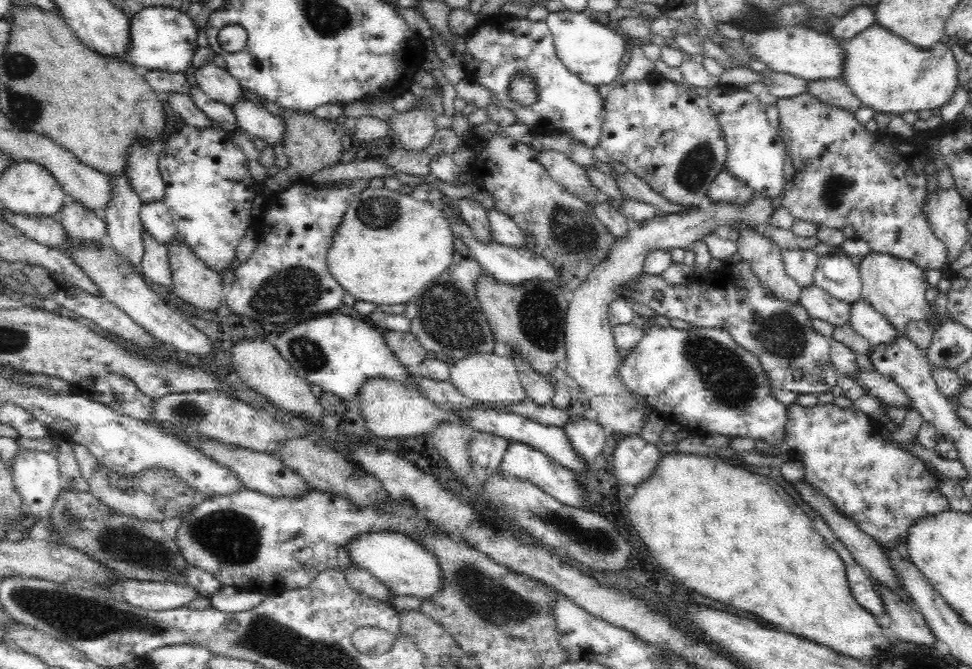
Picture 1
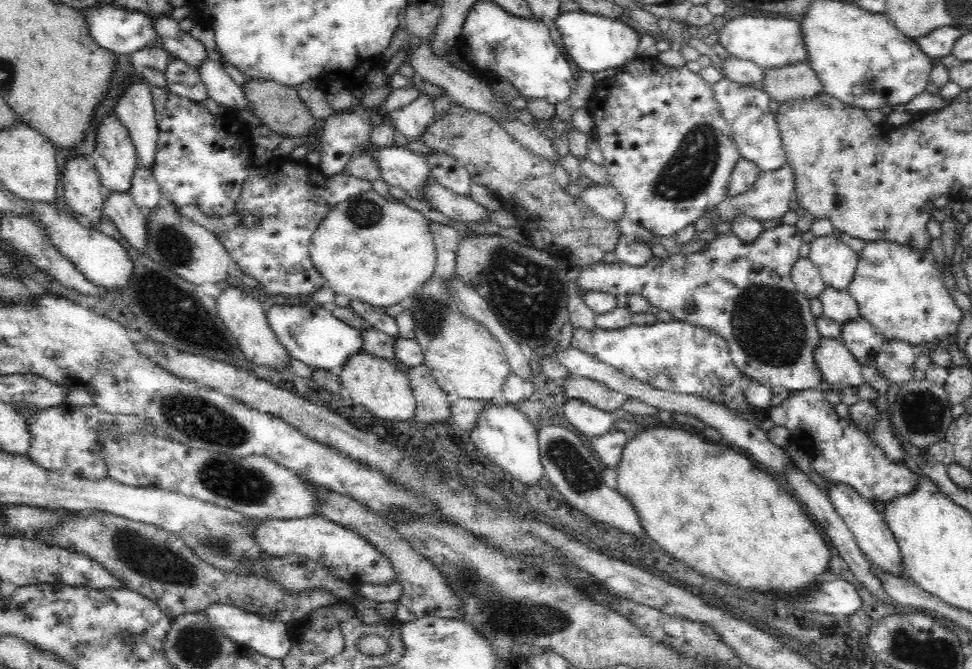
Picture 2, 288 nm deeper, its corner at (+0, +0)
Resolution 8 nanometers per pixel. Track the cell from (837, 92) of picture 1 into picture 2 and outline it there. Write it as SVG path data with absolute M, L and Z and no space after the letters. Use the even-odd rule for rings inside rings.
M808 62L792 64L786 68L768 68L764 70L764 80L760 86L770 102L776 104L818 98L820 94L824 94L820 76L816 76Z

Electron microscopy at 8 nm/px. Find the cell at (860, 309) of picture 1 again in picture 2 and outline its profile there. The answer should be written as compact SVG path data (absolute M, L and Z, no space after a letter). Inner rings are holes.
M826 286L820 294L820 302L822 302L822 310L824 310L824 318L834 320L838 324L846 324L852 320L860 320L860 308L858 302L854 300L854 296L848 290L836 290Z

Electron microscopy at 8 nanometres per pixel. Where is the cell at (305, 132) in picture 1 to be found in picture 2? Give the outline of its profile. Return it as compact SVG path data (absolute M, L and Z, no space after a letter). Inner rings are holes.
M248 78L242 86L242 92L248 100L250 112L260 118L262 126L268 126L272 132L286 136L286 138L300 138L300 136L308 136L314 138L314 122L316 118L310 114L310 110L306 108L306 104L302 102L304 92L300 92L298 88L288 88L284 84L274 84L272 80L254 80Z

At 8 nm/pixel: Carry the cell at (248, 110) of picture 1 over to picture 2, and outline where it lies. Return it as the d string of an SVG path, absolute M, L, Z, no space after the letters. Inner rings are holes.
M204 60L204 66L198 68L198 74L202 78L202 84L208 90L208 96L216 100L224 108L236 108L236 110L250 110L248 100L242 92L242 88L224 72L224 66L214 60Z

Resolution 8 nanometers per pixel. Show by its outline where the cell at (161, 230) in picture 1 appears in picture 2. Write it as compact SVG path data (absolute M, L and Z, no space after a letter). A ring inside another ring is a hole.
M138 164L134 176L132 176L132 188L130 188L130 196L134 198L134 202L150 212L154 210L158 204L162 204L162 192L160 192L160 186L152 174L152 170L144 168Z

